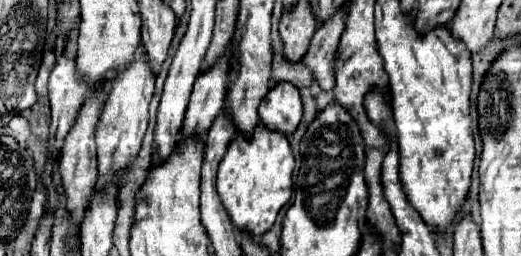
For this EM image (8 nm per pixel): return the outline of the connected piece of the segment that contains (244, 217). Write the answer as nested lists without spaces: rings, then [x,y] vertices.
[[[254,128],[250,140],[236,136],[222,158],[218,168],[218,194],[224,208],[228,210],[232,222],[240,230],[248,230],[254,236],[262,236],[272,228],[280,208],[292,196],[292,172],[294,172],[294,154],[288,142],[288,136],[278,136],[278,132],[266,132],[266,128]]]

